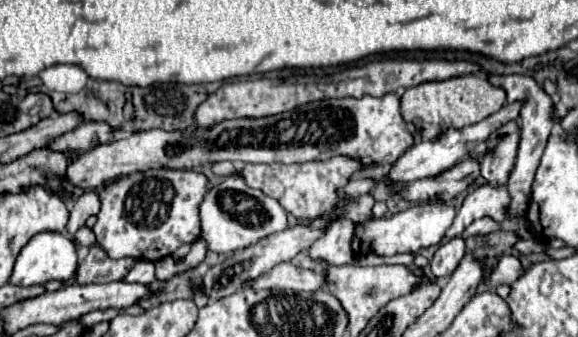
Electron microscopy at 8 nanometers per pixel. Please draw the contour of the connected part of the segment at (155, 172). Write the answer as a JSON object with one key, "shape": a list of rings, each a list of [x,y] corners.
{"shape":[[[148,169],[148,171],[138,171],[126,177],[120,177],[108,185],[104,185],[98,195],[102,209],[98,213],[98,221],[94,225],[94,235],[96,235],[96,245],[106,251],[110,259],[148,259],[148,261],[158,261],[162,257],[172,255],[180,245],[184,243],[194,243],[202,235],[202,225],[200,225],[200,215],[198,207],[204,201],[208,193],[208,179],[204,173],[196,173],[192,169]]]}

